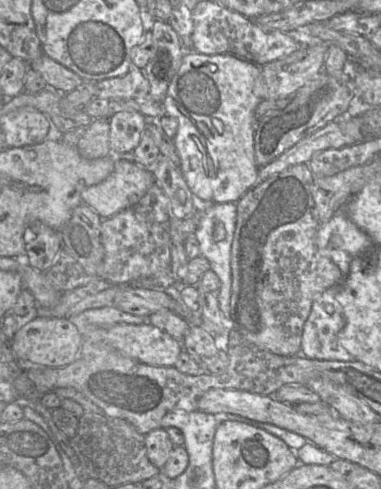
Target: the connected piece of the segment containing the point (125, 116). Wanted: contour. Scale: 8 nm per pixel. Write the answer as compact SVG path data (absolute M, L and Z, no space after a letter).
M136 110L116 112L109 118L111 155L128 157L139 144L149 119Z

